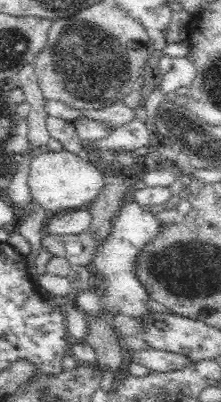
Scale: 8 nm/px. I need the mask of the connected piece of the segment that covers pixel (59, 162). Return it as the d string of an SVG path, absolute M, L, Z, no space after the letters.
M61 149L38 152L31 162L28 177L31 198L51 215L84 209L99 196L104 187L101 172L81 156Z

